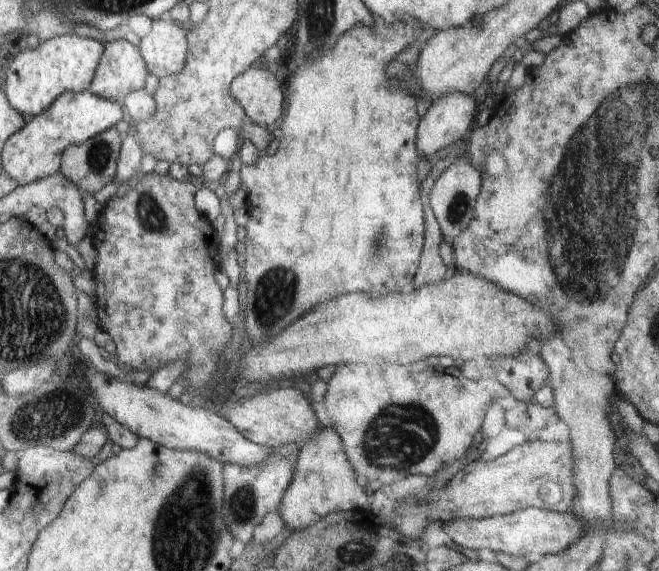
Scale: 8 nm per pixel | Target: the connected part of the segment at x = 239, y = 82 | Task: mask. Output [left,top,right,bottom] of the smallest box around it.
[230,63,284,128]

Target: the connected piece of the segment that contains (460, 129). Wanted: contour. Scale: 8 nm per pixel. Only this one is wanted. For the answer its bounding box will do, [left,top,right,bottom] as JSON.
[416,93,477,160]

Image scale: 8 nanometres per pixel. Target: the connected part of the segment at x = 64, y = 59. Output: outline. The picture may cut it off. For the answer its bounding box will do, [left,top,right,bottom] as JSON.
[5,35,102,119]

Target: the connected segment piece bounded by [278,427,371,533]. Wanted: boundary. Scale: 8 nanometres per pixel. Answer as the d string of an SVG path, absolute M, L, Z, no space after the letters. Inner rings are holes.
M330 427L321 428L321 431L317 435L310 437L301 446L292 471L290 484L284 493L278 513L285 522L285 525L293 530L294 533L302 532L316 521L330 514L330 512L350 512L350 510L370 509L370 496L364 490L362 481L356 476L356 472L354 472L354 469L348 462L340 437Z

